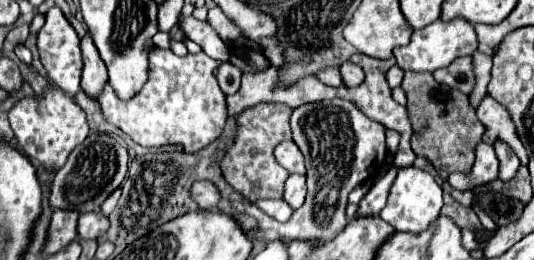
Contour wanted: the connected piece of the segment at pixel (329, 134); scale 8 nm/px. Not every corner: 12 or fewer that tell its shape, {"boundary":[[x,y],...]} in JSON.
{"boundary":[[353,102],[291,116],[307,200],[287,222],[231,202],[269,238],[327,240],[347,194],[387,156],[385,126]]}

